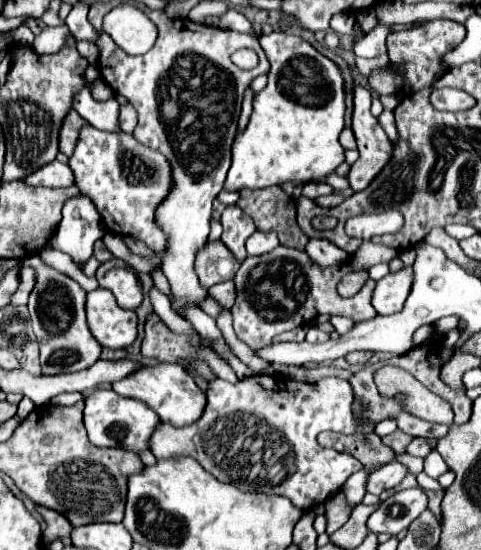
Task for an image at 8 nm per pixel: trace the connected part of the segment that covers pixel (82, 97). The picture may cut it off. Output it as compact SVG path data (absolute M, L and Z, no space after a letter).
M83 86L75 96L73 96L73 110L79 112L83 120L87 120L91 126L99 130L109 130L109 132L119 132L119 104L115 98L107 102L97 102L91 98L89 86Z

